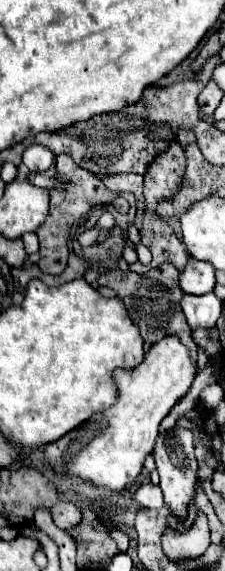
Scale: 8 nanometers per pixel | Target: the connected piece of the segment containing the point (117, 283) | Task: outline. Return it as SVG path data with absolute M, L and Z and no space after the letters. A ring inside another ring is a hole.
M164 263L158 269L152 269L146 275L138 275L132 271L120 271L120 269L108 269L98 279L100 285L112 287L118 291L118 297L124 301L132 321L140 327L140 333L146 343L156 343L162 339L162 335L178 335L180 341L190 349L190 355L196 359L196 343L192 341L192 329L188 327L182 307L180 307L180 287L178 287L178 269L172 263Z

